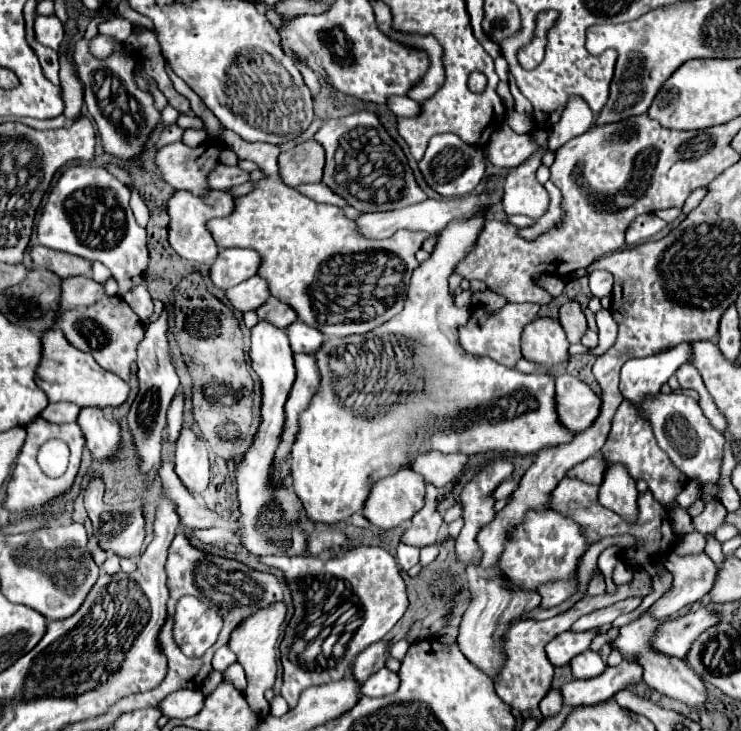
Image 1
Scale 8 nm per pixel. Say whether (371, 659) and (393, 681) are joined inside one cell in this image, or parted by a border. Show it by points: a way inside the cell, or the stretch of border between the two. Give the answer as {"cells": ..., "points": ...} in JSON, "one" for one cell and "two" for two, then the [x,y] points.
{"cells":"two","points":[[360,686],[363,686],[363,683],[366,683],[367,679],[371,678],[371,675],[374,675],[385,666]]}

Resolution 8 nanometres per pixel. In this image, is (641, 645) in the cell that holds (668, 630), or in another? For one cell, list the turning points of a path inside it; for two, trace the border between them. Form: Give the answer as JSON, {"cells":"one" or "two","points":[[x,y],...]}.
{"cells":"two","points":[[660,622],[655,638],[652,640],[654,646],[664,654],[675,656],[681,659],[686,658]]}

